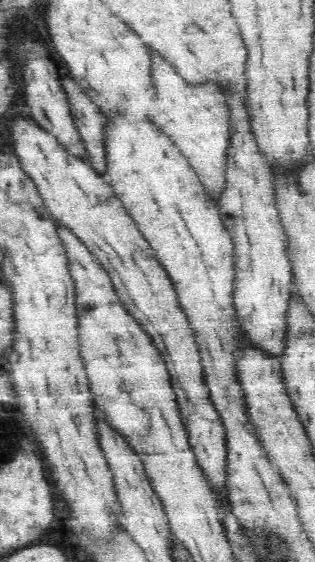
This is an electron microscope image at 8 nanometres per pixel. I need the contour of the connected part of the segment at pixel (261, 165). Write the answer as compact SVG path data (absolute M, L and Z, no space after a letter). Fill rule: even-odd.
M231 95L228 99L233 109L236 133L231 137L232 147L228 153L227 187L218 199L224 224L235 244L234 303L250 347L258 355L281 365L289 347L289 285L293 269L285 257L285 241L282 239L284 231L269 168L253 141L249 116L245 113L241 95Z

